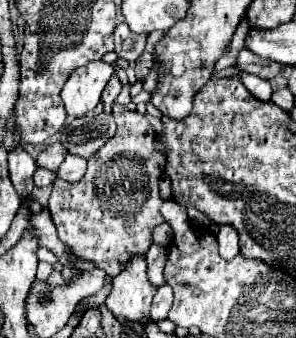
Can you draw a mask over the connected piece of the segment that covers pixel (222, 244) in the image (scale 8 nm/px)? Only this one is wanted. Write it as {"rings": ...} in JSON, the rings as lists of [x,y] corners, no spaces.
{"rings":[[[219,226],[219,254],[225,260],[233,260],[239,254],[239,240],[237,240],[237,232],[231,226]]]}

